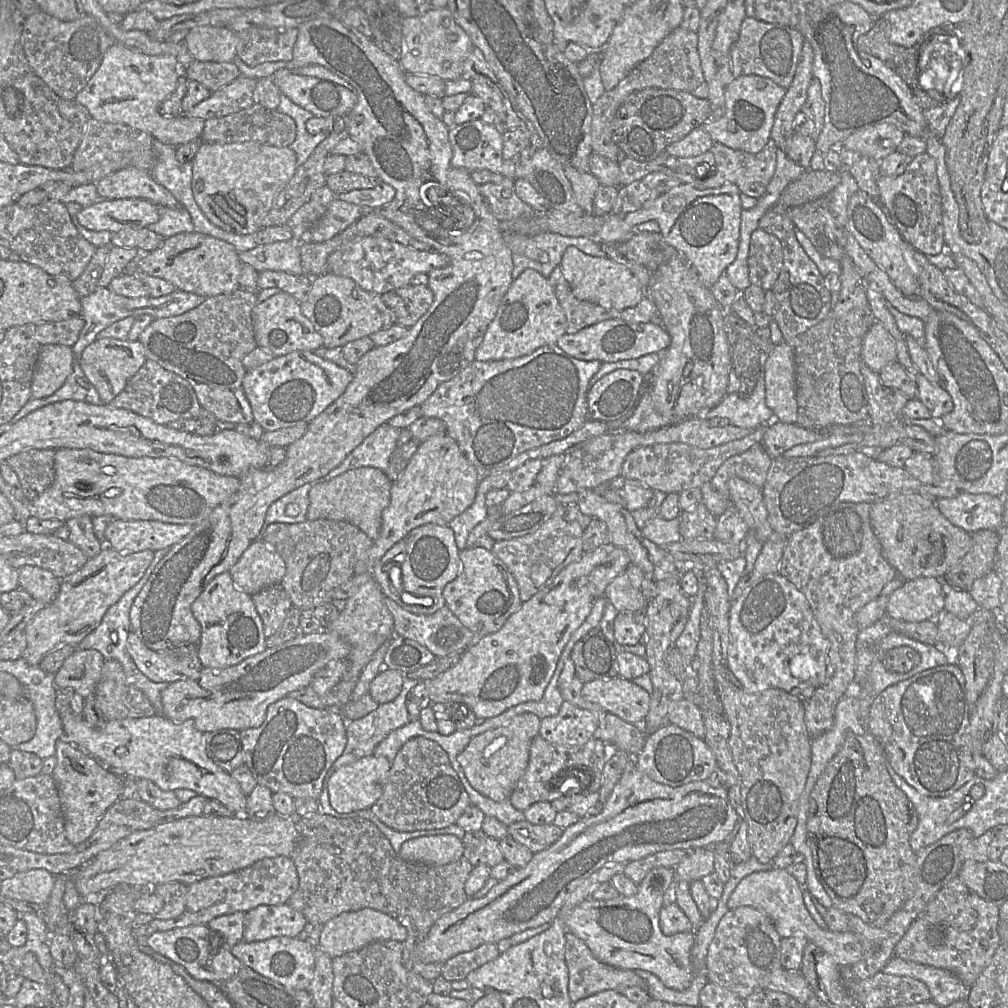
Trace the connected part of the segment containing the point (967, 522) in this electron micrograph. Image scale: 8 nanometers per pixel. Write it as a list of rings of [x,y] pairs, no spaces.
[[[960,492],[953,498],[937,498],[934,503],[951,524],[968,533],[974,533],[981,529],[997,530],[1002,525],[1004,500],[1000,496]]]

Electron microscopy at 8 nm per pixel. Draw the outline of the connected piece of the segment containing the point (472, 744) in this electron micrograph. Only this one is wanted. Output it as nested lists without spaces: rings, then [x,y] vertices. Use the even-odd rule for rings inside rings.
[[[533,713],[515,716],[504,725],[474,736],[457,756],[471,786],[480,794],[500,802],[509,799],[525,773],[533,739],[539,734],[541,719]]]

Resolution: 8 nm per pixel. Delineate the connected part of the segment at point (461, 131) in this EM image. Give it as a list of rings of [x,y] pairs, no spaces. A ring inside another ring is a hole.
[[[480,118],[462,124],[456,124],[448,131],[449,141],[453,155],[451,166],[466,170],[468,173],[474,170],[489,170],[499,173],[506,178],[515,178],[516,159],[505,159],[502,156],[502,129],[484,123]]]

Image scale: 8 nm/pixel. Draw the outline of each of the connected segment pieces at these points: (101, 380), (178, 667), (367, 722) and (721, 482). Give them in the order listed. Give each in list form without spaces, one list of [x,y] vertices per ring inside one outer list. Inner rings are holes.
[[[99,338],[84,349],[79,362],[84,374],[96,388],[102,403],[108,404],[124,389],[146,360],[145,347],[139,339]]]
[[[131,629],[126,650],[137,668],[153,682],[186,680],[203,667],[198,657],[198,644],[188,644],[161,653],[148,648]]]
[[[408,678],[405,680],[399,695],[390,702],[379,704],[378,707],[366,716],[352,721],[347,721],[346,733],[347,744],[343,753],[334,761],[327,771],[324,781],[329,781],[333,773],[342,766],[352,764],[362,757],[373,755],[378,744],[385,739],[392,731],[402,727],[410,721],[410,716],[406,706],[406,696],[413,687],[418,684],[419,680]]]
[[[755,444],[746,452],[727,459],[711,480],[711,484],[725,499],[729,499],[728,481],[731,478],[743,479],[762,489],[771,463],[772,458],[762,444]]]

